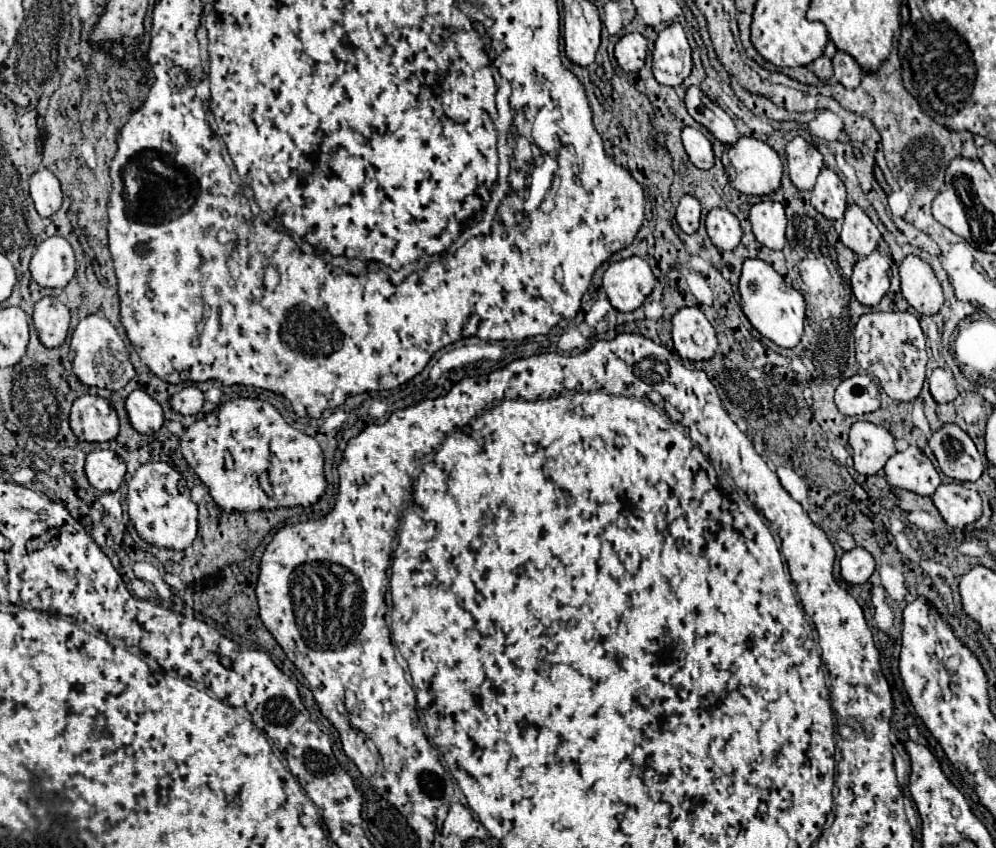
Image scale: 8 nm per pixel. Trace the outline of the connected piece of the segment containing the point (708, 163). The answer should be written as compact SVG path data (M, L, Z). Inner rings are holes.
M684 127L682 129L682 143L684 143L684 149L686 149L690 161L698 169L712 169L714 167L714 151L712 151L710 141L702 135L702 131L692 129L692 127Z

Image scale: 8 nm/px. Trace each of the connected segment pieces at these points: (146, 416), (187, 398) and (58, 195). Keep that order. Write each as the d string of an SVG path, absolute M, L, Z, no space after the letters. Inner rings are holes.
M136 389L128 395L126 411L128 411L132 427L144 435L156 433L164 423L164 411L162 411L160 403L154 401L142 389Z
M188 385L170 399L170 405L172 405L174 411L178 411L182 415L196 415L196 413L202 411L204 395L202 395L202 391L198 387Z
M38 169L30 177L30 197L42 217L50 217L62 205L62 187L58 177L48 169Z

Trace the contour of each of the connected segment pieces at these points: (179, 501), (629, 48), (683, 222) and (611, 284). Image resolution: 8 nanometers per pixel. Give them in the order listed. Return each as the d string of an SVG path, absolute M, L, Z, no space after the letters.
M144 463L128 481L128 515L142 539L168 549L186 549L196 539L198 505L190 499L184 477L168 463Z
M628 33L624 35L614 49L614 57L618 65L630 73L630 71L640 71L646 63L648 57L648 39L640 33Z
M684 195L676 207L676 219L684 233L696 233L700 227L700 211L702 205L696 197Z
M628 257L608 265L604 273L604 291L618 311L634 311L652 293L656 277L642 257Z

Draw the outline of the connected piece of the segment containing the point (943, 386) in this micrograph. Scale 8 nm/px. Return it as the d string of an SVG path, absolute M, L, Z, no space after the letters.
M934 369L928 383L930 383L930 393L938 403L948 403L958 397L956 381L950 369Z

